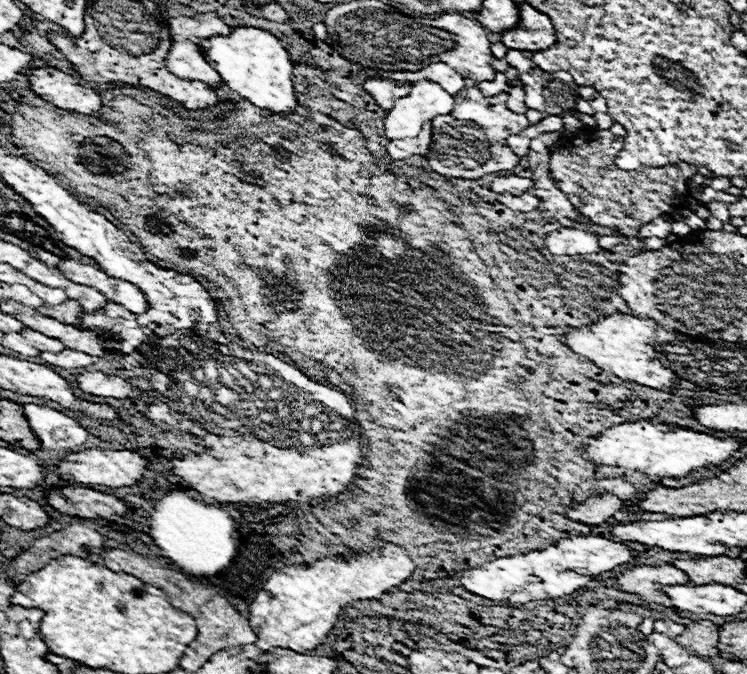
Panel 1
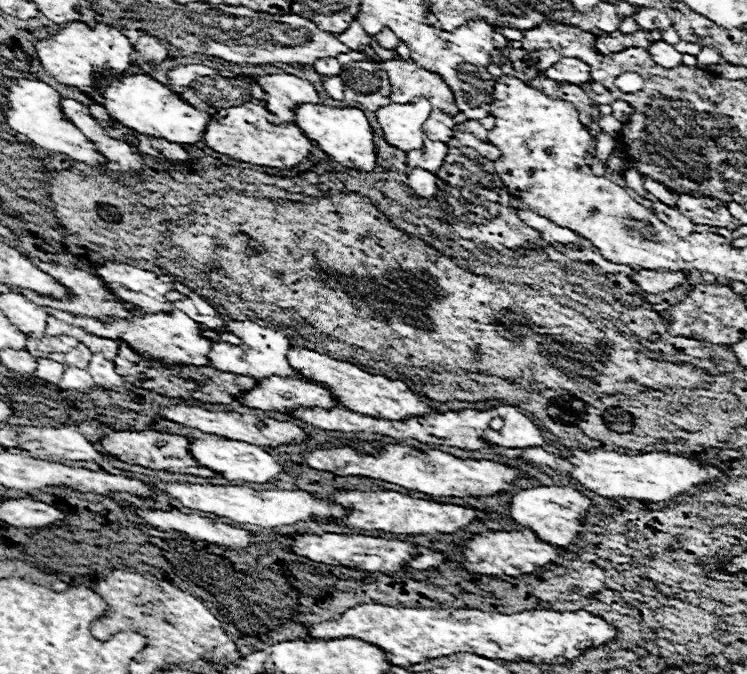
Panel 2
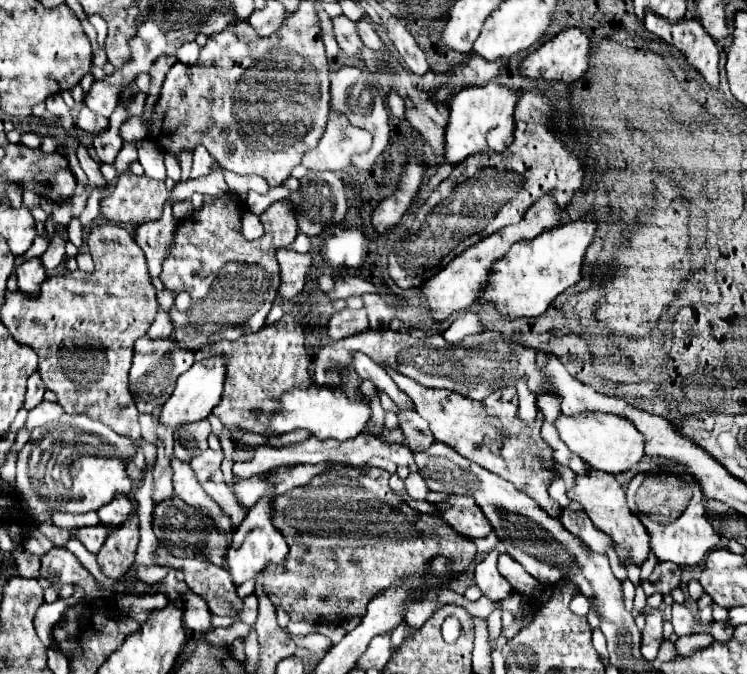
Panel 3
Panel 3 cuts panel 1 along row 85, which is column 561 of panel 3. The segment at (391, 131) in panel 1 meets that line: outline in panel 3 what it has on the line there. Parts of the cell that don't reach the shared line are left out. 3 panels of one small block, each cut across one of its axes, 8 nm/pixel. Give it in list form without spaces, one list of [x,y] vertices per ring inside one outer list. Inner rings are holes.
[[[592,414],[592,416],[560,416],[556,420],[556,430],[560,438],[566,442],[566,446],[576,452],[584,462],[588,462],[594,470],[618,474],[632,470],[642,454],[644,454],[644,440],[642,434],[634,428],[632,422],[614,416],[614,414]]]

